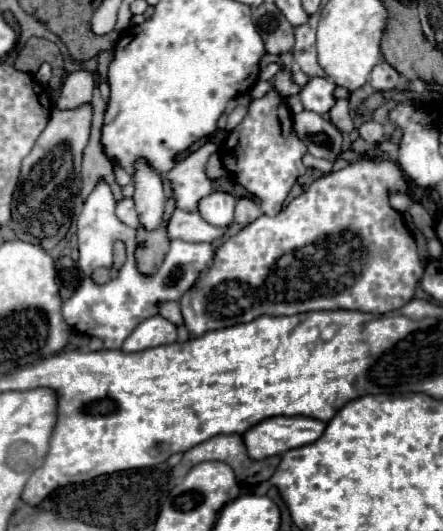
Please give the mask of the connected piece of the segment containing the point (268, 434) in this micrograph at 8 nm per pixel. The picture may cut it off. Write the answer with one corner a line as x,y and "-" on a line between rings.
275,416
261,420
243,434
247,454
255,460
283,454
291,448
299,448
315,442
325,430
325,422
307,416

